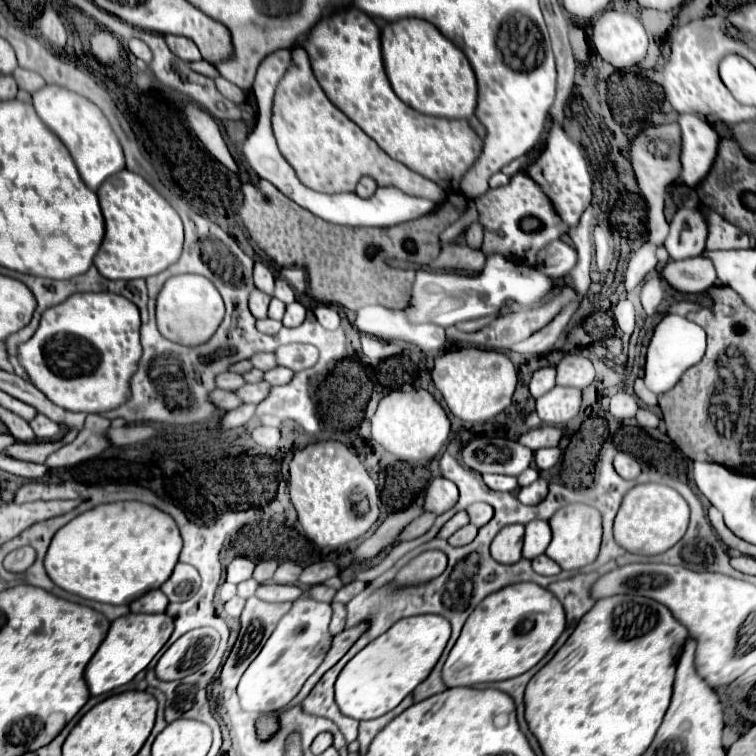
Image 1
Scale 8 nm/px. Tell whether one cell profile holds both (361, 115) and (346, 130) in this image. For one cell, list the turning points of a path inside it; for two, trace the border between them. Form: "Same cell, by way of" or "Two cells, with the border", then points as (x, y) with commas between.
Two cells, with the border (318, 82), (327, 98), (347, 118), (350, 118), (359, 128), (362, 128), (367, 136), (373, 138), (381, 150), (384, 150), (391, 158), (395, 159)

